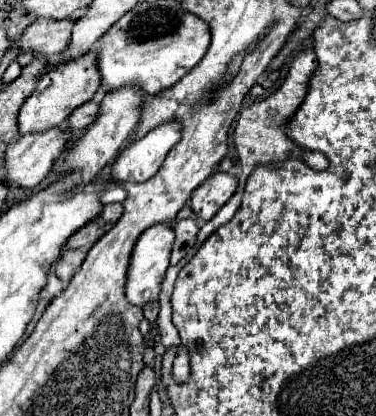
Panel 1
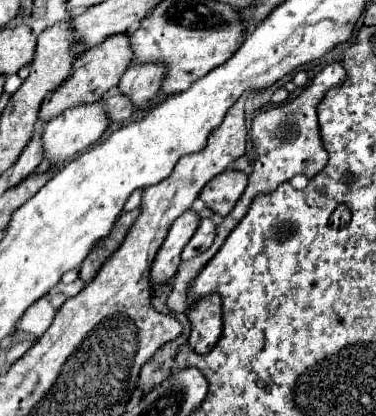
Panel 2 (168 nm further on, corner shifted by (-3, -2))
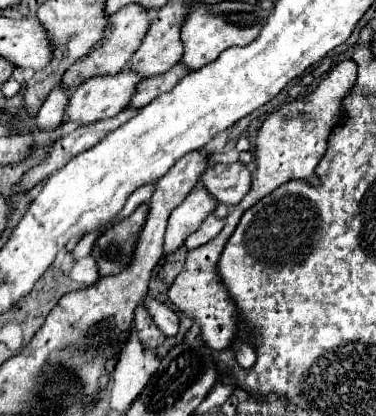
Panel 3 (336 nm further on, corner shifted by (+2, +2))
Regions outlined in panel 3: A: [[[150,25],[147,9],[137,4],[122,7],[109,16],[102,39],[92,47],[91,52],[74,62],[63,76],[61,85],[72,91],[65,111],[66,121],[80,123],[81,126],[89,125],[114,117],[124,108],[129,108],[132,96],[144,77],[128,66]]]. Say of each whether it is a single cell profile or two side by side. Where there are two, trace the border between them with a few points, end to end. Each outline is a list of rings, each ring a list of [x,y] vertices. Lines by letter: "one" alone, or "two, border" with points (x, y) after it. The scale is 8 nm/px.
A: two, border (127, 67), (124, 67), (116, 74), (95, 74), (81, 82), (72, 91)

